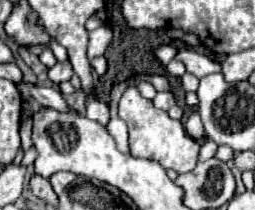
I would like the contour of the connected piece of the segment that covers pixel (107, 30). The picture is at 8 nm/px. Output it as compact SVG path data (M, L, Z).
M102 24L100 28L90 32L90 42L88 42L88 56L96 58L102 56L106 52L106 48L110 46L112 40L112 28L108 24Z

